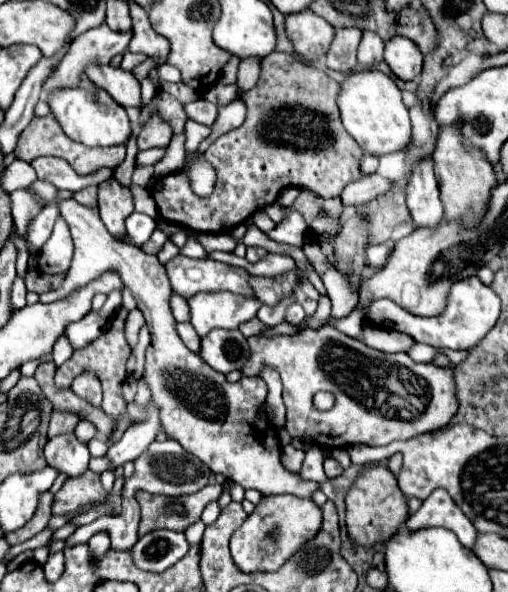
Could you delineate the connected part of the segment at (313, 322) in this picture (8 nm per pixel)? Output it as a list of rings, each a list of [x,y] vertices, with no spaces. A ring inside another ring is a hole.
[[[320,297],[320,305],[318,305],[315,314],[311,317],[306,317],[301,326],[303,326],[304,329],[318,329],[327,324],[329,317],[330,299],[328,299],[328,297]]]

